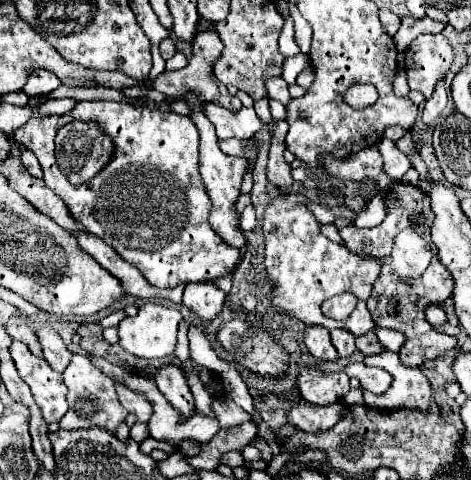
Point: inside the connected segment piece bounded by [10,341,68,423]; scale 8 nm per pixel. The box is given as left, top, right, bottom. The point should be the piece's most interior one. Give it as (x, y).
(48, 388)

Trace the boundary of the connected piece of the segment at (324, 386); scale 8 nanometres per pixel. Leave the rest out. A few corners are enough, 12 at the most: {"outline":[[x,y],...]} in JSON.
{"outline":[[304,369],[302,397],[312,403],[336,403],[348,391],[346,373]]}

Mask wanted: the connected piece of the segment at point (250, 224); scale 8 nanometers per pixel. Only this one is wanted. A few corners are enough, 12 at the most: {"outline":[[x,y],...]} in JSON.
{"outline":[[252,205],[240,213],[240,227],[252,231],[256,225]]}

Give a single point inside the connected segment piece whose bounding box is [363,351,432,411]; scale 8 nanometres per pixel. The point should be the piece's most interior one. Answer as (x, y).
(410, 389)

